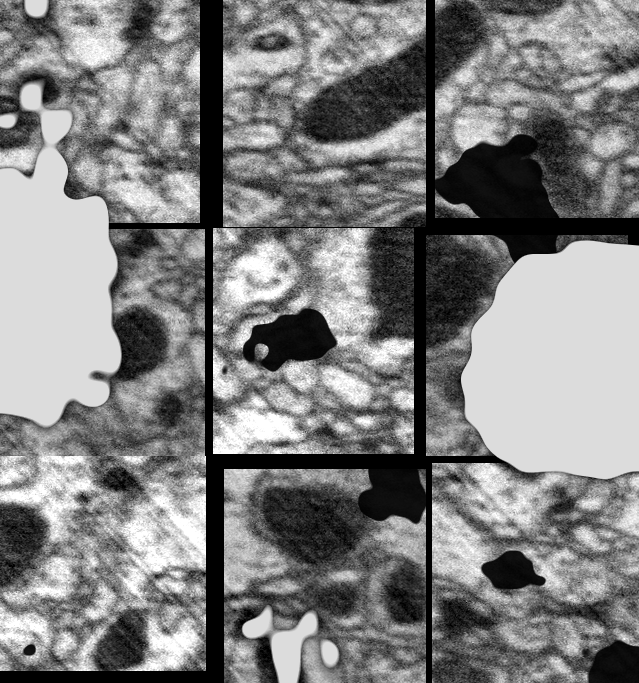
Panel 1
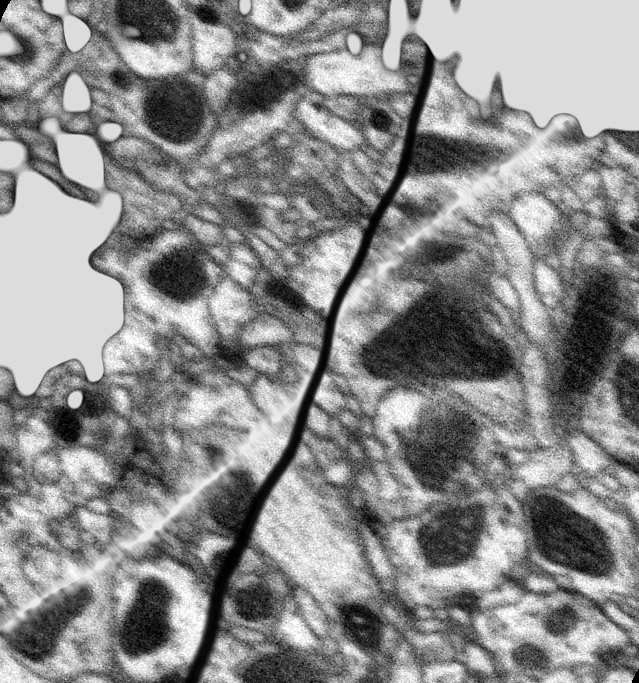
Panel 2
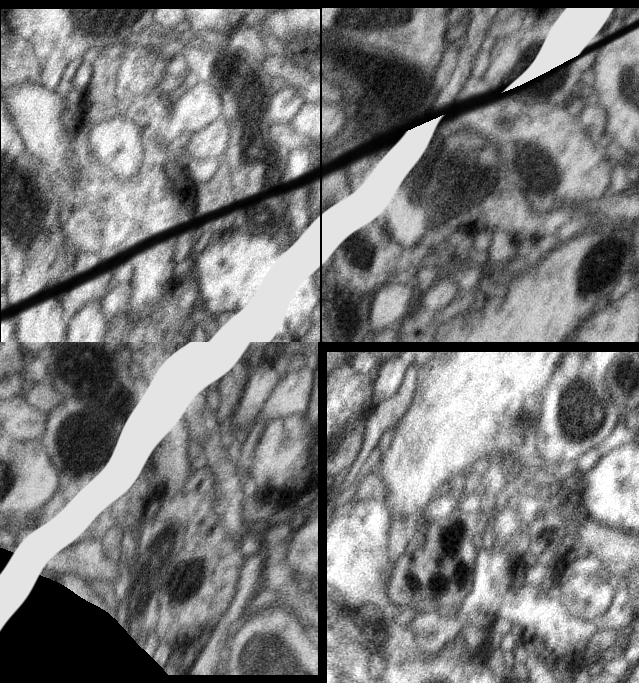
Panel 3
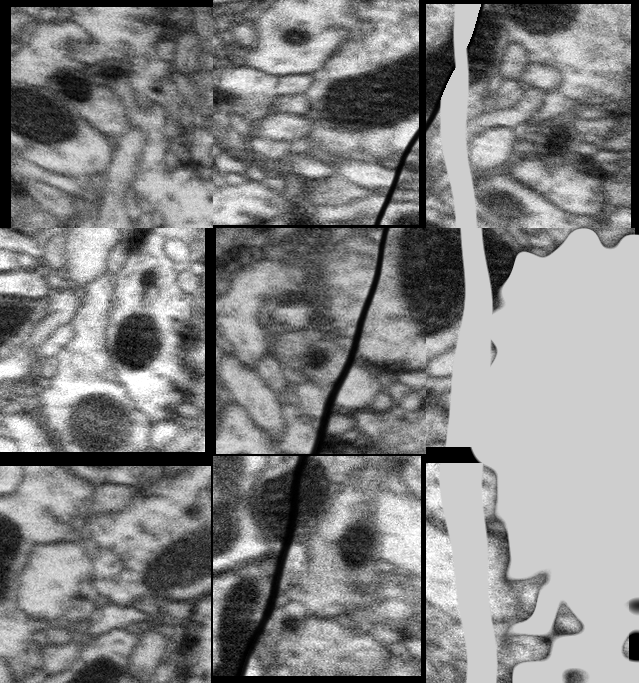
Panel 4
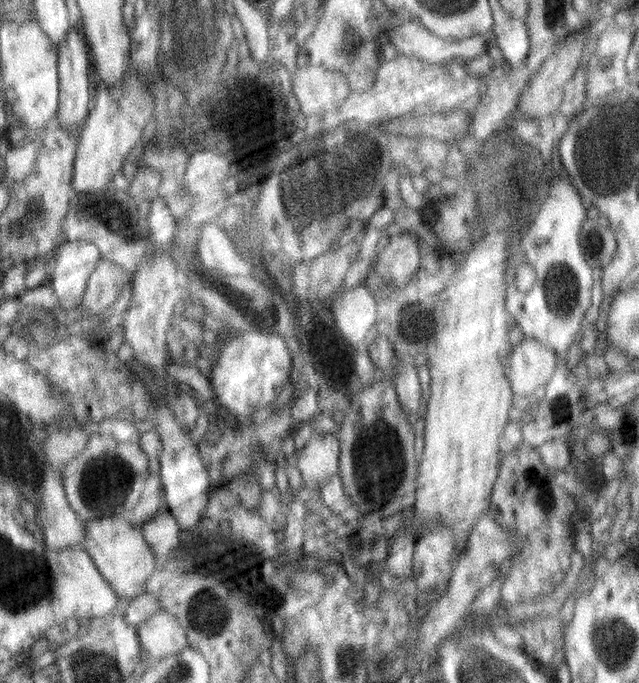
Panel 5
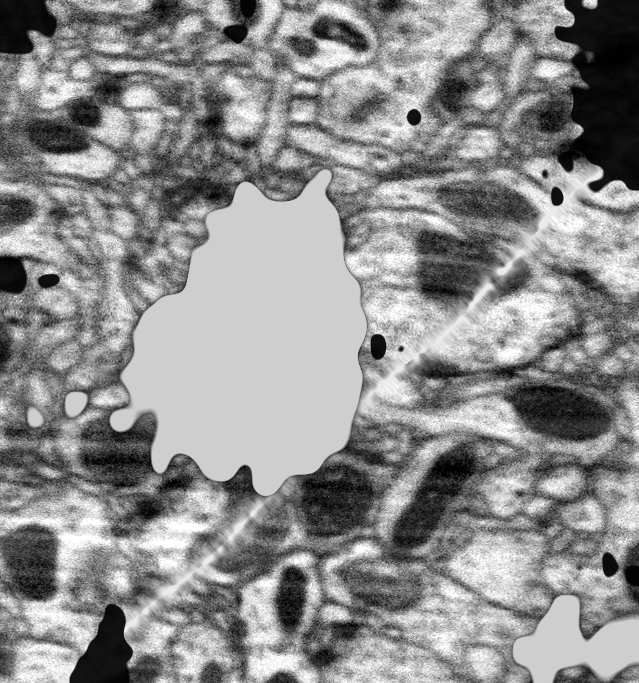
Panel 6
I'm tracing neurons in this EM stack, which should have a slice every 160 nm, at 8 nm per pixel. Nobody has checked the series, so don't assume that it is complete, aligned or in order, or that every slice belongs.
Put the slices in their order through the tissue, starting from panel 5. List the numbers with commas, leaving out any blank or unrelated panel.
5, 3, 2, 1, 4, 6

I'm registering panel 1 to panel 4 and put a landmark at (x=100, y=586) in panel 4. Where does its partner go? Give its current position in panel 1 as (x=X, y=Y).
(x=117, y=562)

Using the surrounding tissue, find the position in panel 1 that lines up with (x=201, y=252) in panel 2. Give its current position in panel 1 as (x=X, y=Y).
(x=147, y=308)

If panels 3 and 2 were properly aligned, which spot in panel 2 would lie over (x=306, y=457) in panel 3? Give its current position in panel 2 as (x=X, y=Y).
(x=163, y=300)

